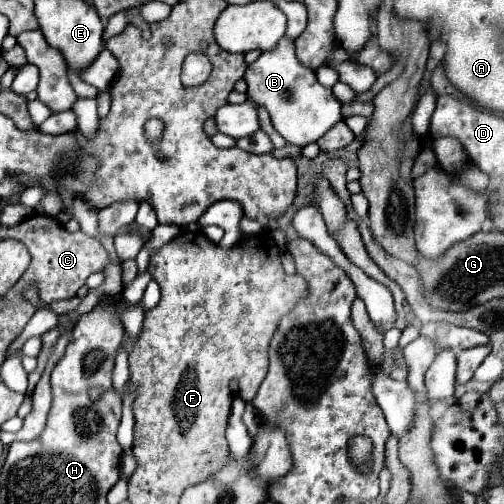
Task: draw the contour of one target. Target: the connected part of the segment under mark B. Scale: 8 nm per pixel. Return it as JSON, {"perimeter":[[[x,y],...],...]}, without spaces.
{"perimeter":[[[283,37],[273,51],[263,53],[255,63],[251,63],[243,79],[249,87],[247,97],[269,111],[275,131],[287,143],[305,147],[325,135],[331,125],[341,121],[341,103],[335,99],[329,87],[323,87],[317,81],[315,73],[309,67],[297,61],[295,45],[289,37]]]}

